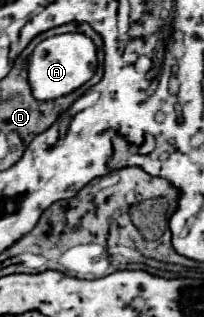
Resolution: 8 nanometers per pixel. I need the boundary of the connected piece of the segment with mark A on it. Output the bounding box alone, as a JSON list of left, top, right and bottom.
[28,32,96,100]

